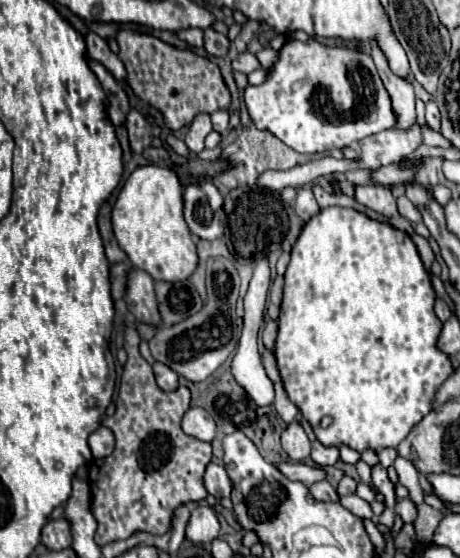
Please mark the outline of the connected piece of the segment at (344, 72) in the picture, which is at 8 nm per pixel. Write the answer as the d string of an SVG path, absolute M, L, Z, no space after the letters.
M315 38L307 42L289 40L279 50L279 60L267 72L267 78L259 86L245 88L245 104L253 124L259 130L275 134L281 142L301 154L317 154L329 150L343 150L351 144L361 142L367 136L389 130L397 124L397 114L393 112L389 94L379 78L373 58L361 50L325 46Z

